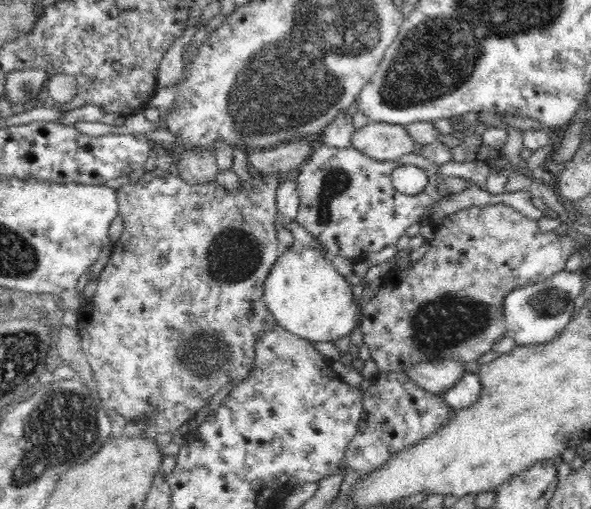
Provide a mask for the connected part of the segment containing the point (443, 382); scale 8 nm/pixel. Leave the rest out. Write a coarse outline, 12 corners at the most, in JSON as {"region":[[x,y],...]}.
{"region":[[461,361],[419,363],[406,374],[442,396],[466,372]]}

